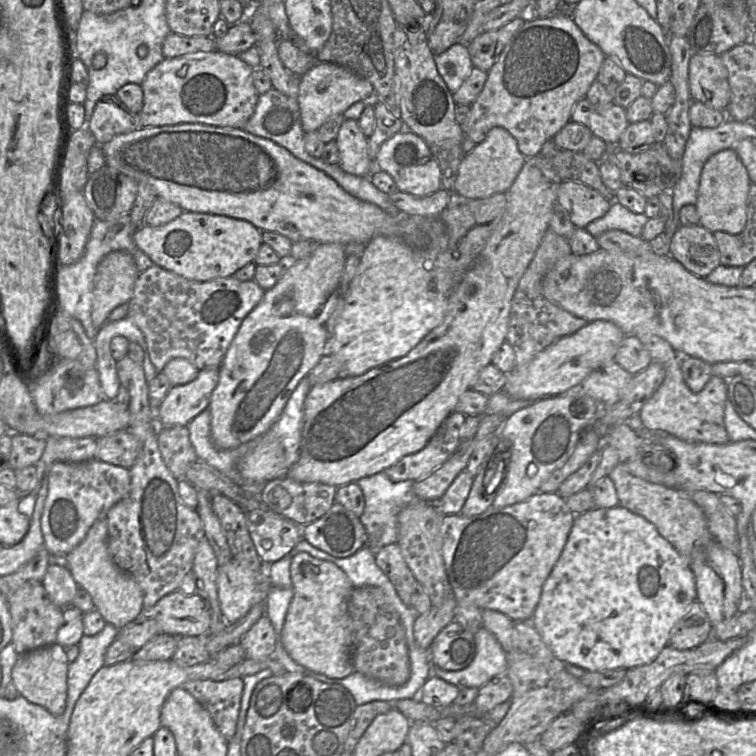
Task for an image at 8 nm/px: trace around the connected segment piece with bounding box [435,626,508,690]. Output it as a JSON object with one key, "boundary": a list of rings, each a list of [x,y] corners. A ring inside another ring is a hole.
{"boundary":[[[484,626],[475,634],[475,644],[475,657],[466,668],[458,671],[439,668],[440,673],[435,673],[435,676],[461,690],[480,688],[498,675],[507,674],[507,654],[495,636]]]}

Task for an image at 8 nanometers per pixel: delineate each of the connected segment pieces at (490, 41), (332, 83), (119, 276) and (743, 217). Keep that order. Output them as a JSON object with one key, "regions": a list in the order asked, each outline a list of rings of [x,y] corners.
{"regions":[[[[515,18],[496,30],[483,32],[467,46],[473,67],[486,73],[498,61],[504,47],[525,23]]],[[[317,62],[301,77],[298,105],[302,129],[316,132],[328,119],[343,114],[357,102],[370,102],[374,98],[372,84],[348,68],[333,63]]],[[[113,251],[99,262],[94,276],[92,323],[100,329],[119,305],[129,303],[140,273],[131,255]]],[[[723,149],[710,156],[701,172],[695,203],[699,225],[712,233],[723,231],[738,234],[743,231],[747,221],[747,198],[750,184],[747,169],[733,149]]]]}

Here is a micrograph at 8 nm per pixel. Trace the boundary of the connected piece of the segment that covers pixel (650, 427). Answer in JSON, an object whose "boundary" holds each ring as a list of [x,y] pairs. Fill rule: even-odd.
{"boundary":[[[654,334],[635,336],[649,351],[653,362],[662,364],[666,372],[663,383],[639,412],[644,430],[668,434],[687,442],[718,445],[728,443],[730,439],[724,424],[724,409],[728,401],[727,380],[712,376],[700,392],[693,393],[683,378],[682,356],[665,339]]]}

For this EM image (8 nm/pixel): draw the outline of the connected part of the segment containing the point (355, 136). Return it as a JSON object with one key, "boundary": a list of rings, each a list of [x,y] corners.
{"boundary":[[[347,119],[342,123],[335,142],[339,151],[338,165],[344,172],[365,177],[377,169],[368,154],[368,139],[359,128],[358,121]]]}

